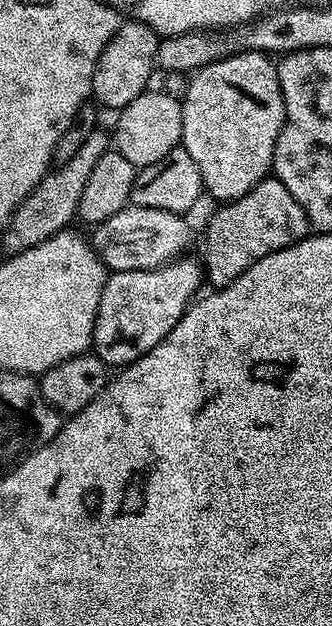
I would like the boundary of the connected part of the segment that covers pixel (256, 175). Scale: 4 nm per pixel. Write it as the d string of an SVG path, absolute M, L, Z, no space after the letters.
M234 53L232 57L226 57L220 61L214 61L205 66L204 69L195 70L193 76L188 80L187 93L182 97L181 104L183 107L183 139L181 147L189 151L189 159L197 163L197 171L203 180L203 187L206 196L211 196L215 203L226 203L241 199L257 183L261 183L272 172L271 164L273 163L273 151L277 147L277 139L281 135L281 127L287 116L285 115L285 103L283 102L283 92L279 82L279 70L276 62L266 53Z

